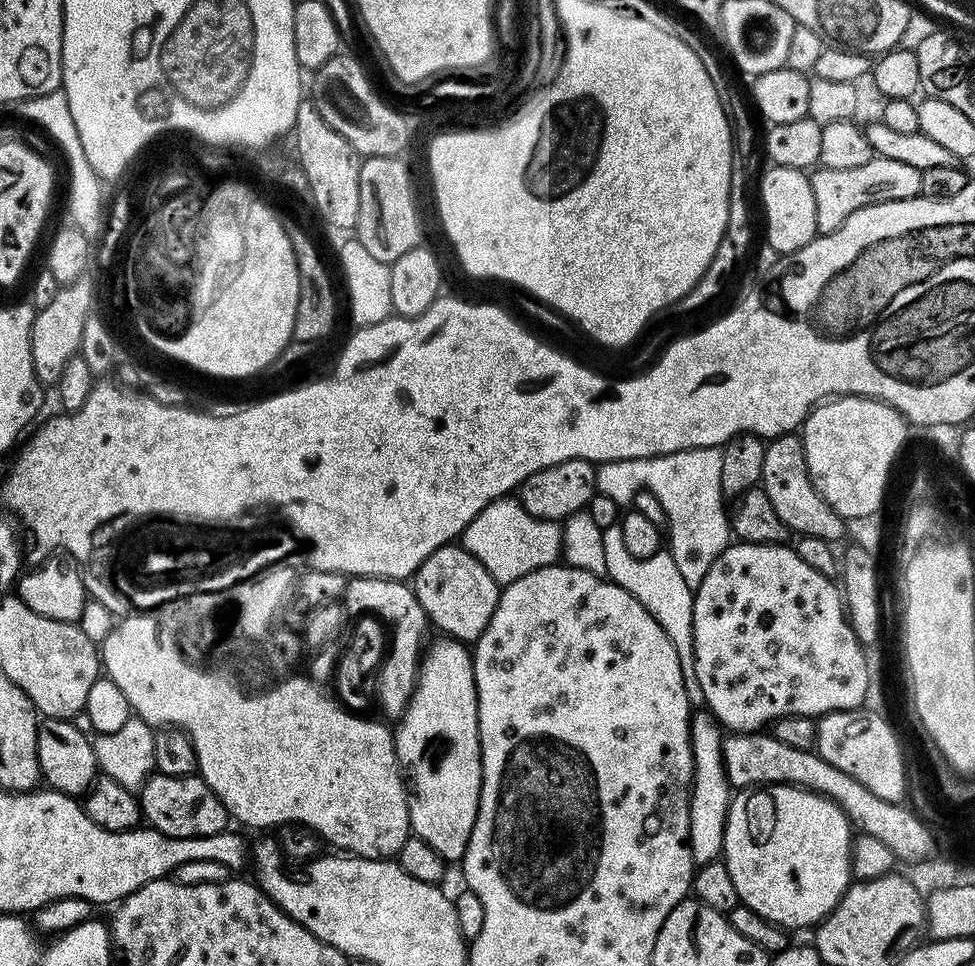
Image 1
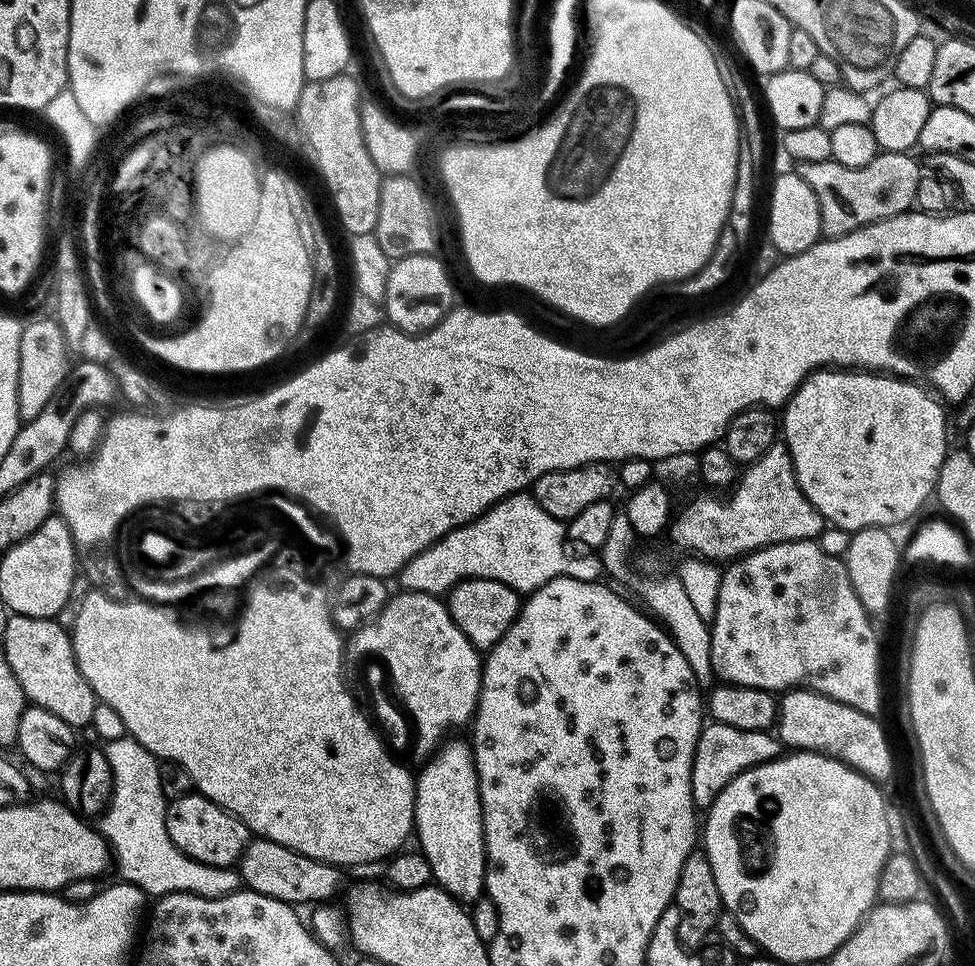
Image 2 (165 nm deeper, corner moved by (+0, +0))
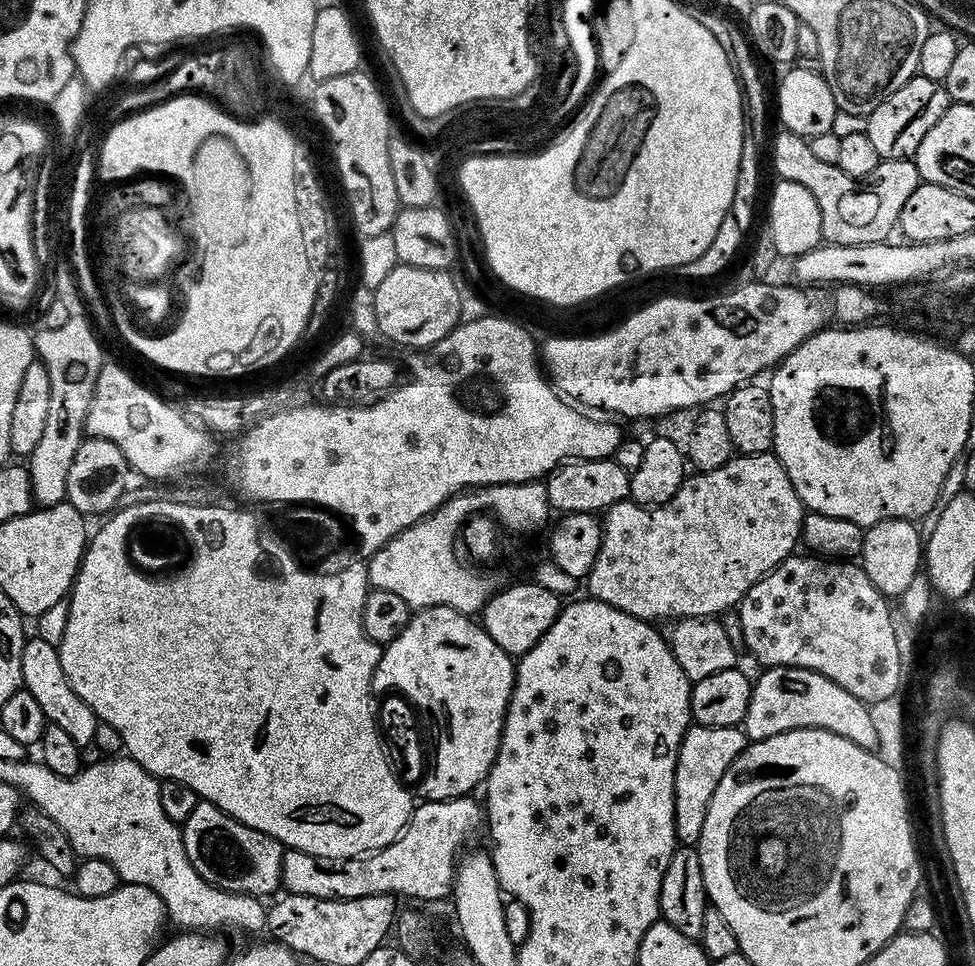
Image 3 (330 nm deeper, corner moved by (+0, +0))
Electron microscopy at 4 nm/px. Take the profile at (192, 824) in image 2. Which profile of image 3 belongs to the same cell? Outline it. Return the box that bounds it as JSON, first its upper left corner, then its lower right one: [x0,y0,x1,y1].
[182,802,285,898]

